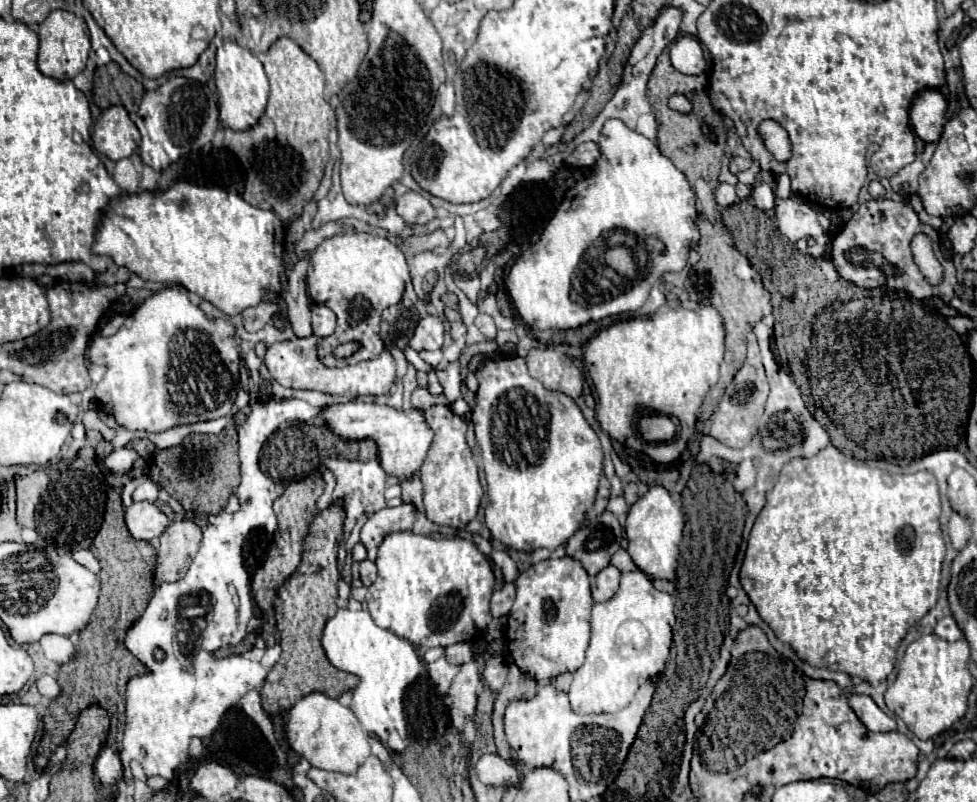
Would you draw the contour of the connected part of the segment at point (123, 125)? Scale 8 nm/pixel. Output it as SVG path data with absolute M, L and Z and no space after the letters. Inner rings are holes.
M110 106L98 118L92 132L94 148L110 160L122 160L140 146L140 132L122 106Z

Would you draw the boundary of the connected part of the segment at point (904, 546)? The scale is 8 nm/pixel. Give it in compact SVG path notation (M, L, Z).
M826 446L812 458L794 458L790 460L782 472L774 488L768 492L768 502L758 514L750 538L748 538L748 550L746 558L740 570L740 582L746 590L748 598L756 606L762 620L774 630L778 640L784 644L790 644L794 652L808 662L810 666L838 670L850 676L860 676L862 680L870 682L872 686L878 686L888 678L888 674L894 668L896 662L896 650L900 640L906 636L906 632L930 610L936 606L938 590L940 590L940 572L942 572L942 560L944 560L944 538L940 532L940 494L938 494L938 482L930 472L916 472L916 474L890 474L880 468L868 466L866 462L858 462L852 456L840 452L834 446Z

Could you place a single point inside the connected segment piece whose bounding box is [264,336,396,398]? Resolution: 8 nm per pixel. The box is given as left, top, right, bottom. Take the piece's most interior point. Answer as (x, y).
(295, 364)

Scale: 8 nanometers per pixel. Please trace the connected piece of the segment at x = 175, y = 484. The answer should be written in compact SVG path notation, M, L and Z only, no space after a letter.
M230 422L220 434L188 434L184 444L174 448L156 450L148 464L156 460L160 468L160 478L152 480L164 488L172 498L176 498L184 508L218 514L228 504L228 498L236 492L240 484L240 460L238 460L238 434L234 422Z

